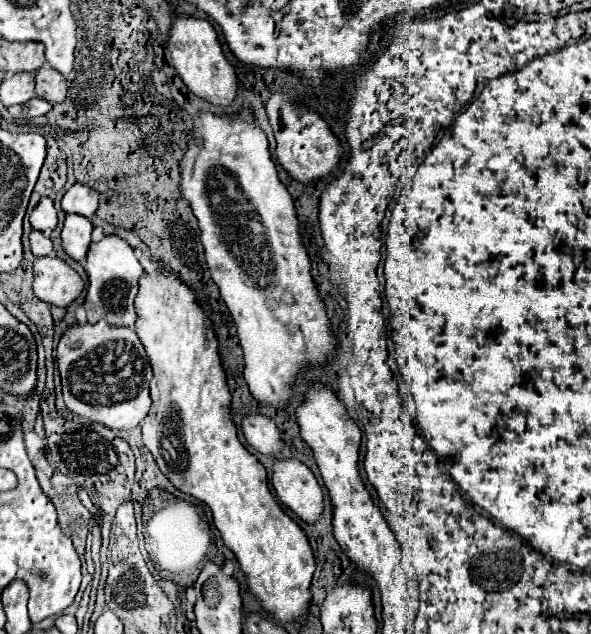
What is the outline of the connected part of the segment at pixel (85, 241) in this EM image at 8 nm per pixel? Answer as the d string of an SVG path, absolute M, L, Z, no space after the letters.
M67 215L61 231L61 239L63 239L63 249L71 259L75 261L85 259L87 249L91 245L91 231L93 231L93 223L87 217Z

